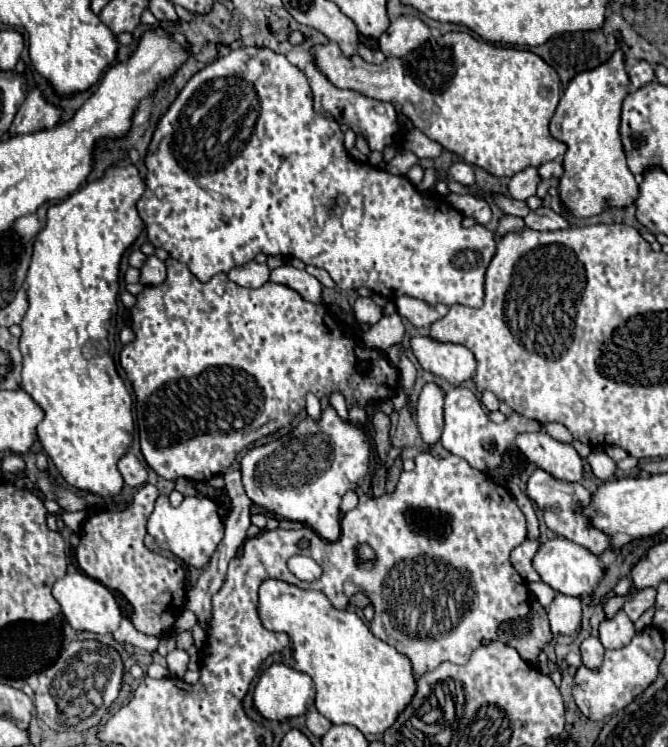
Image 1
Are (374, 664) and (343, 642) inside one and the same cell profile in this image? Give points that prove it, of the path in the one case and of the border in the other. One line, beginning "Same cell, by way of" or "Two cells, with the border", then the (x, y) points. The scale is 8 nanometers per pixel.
Same cell, by way of (357, 657)

